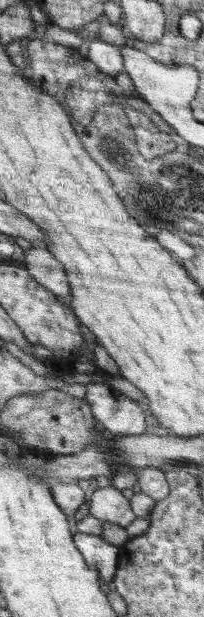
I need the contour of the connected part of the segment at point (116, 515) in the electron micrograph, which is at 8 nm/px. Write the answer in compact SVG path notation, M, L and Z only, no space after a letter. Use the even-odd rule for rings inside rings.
M112 487L97 489L92 494L90 513L100 521L110 521L125 527L137 520L136 514L131 510L131 505L120 490Z

